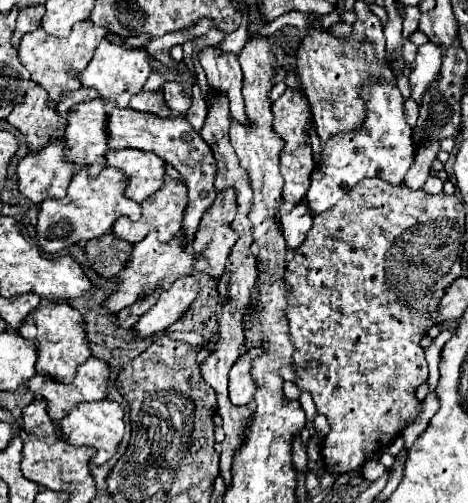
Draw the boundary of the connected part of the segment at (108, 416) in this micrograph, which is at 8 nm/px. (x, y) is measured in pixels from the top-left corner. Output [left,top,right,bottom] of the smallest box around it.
[60,400,126,464]

